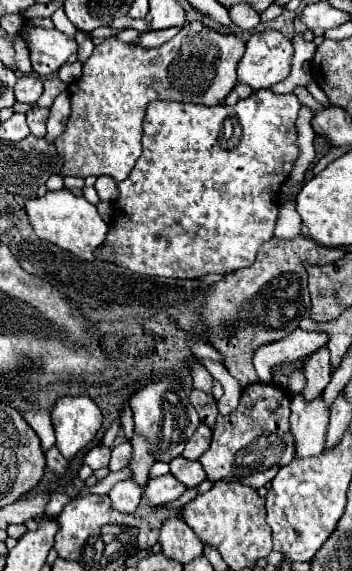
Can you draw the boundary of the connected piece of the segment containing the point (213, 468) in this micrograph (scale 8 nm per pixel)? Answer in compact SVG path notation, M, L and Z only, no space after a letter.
M255 382L245 386L237 410L229 416L219 414L211 446L199 458L207 472L207 480L241 482L251 488L261 488L271 482L279 468L289 464L295 454L295 438L289 428L289 402L289 392L277 384Z

